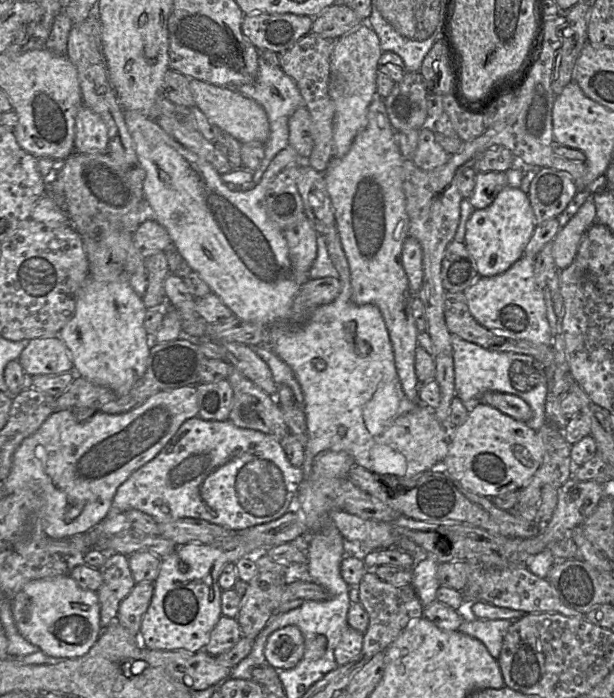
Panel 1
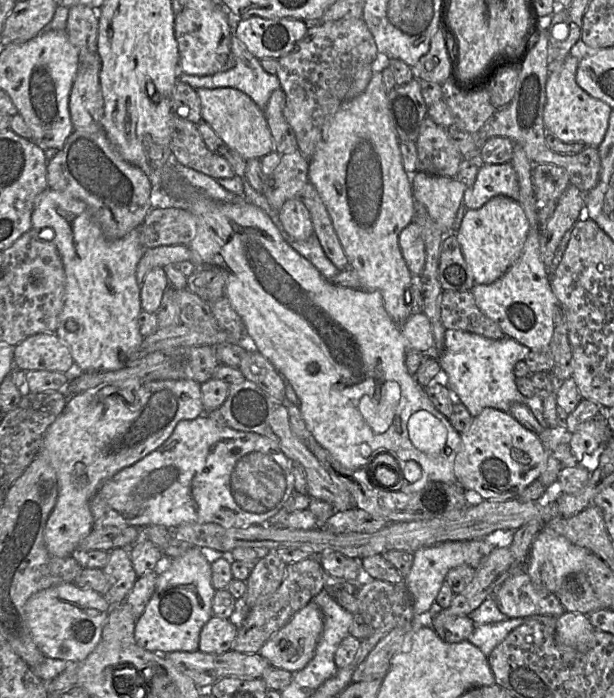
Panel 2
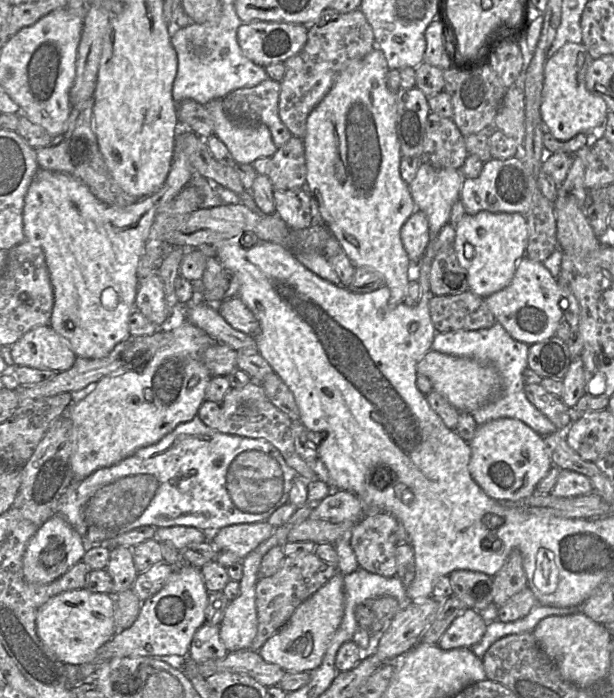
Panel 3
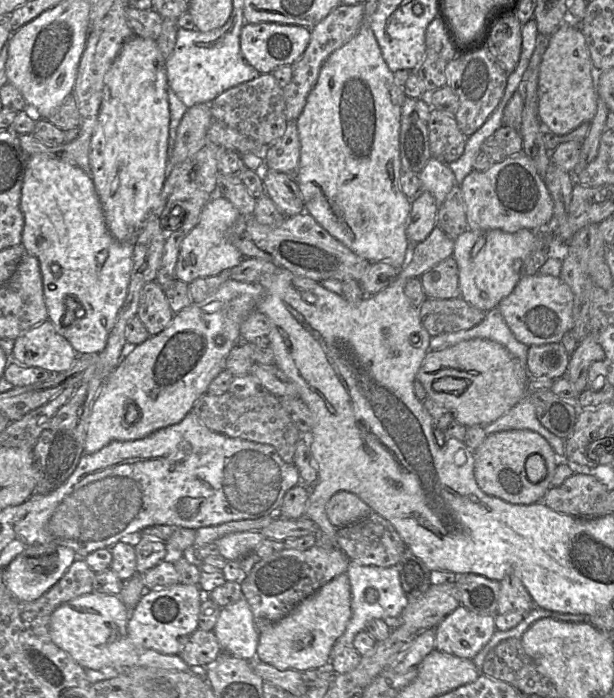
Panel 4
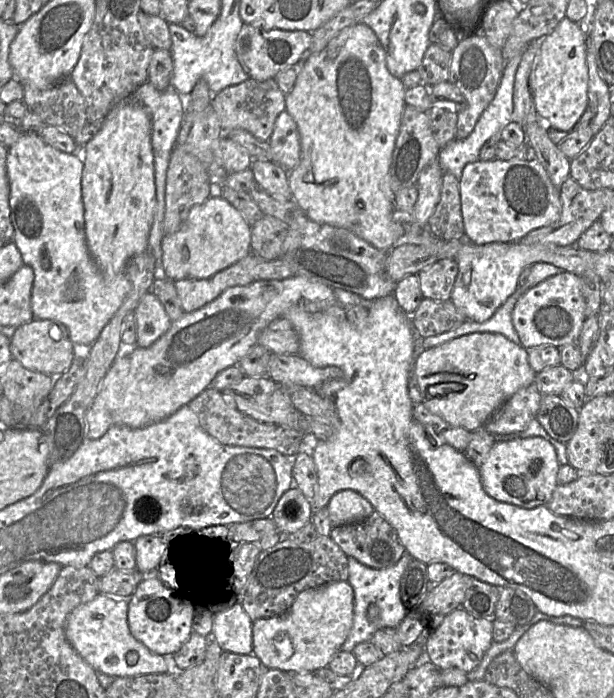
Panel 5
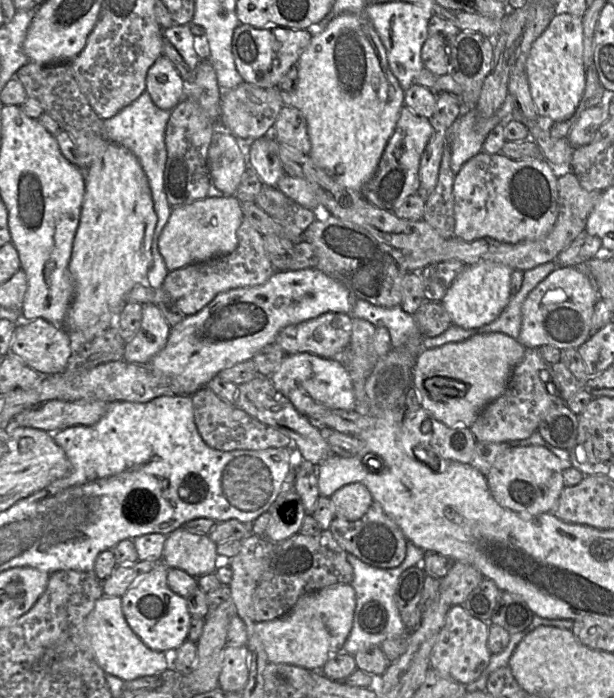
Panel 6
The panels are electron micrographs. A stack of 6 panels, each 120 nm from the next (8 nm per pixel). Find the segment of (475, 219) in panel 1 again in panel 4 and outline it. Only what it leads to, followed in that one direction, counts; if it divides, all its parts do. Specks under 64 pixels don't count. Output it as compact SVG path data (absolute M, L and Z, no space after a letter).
M467 229L454 240L453 258L458 267L460 297L470 305L488 312L508 296L521 278L525 258L533 249L536 236L530 229L514 233L500 229Z

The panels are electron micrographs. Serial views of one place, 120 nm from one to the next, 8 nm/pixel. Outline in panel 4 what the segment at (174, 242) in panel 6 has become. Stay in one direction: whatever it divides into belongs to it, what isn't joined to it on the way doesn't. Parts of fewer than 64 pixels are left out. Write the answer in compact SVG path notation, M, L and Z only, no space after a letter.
M215 196L202 209L197 225L183 239L175 267L176 279L189 284L198 278L215 276L239 265L244 256L230 242L228 233L239 218L239 210L223 196Z

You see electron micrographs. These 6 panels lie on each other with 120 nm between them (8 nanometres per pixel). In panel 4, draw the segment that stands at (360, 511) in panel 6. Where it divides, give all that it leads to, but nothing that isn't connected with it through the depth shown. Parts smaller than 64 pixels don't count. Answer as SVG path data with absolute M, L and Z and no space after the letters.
M338 491L326 503L326 515L336 528L367 517L371 508L357 495L348 491Z

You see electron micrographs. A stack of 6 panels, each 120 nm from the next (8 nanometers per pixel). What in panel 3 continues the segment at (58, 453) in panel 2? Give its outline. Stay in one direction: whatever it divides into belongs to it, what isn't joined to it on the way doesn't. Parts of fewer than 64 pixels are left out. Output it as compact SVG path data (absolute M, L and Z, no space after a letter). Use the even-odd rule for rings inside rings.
M183 310L168 326L172 332L169 344L159 349L141 368L120 371L100 379L82 395L76 395L66 411L72 422L71 467L73 481L81 481L98 469L110 467L133 455L138 449L152 445L183 422L189 422L205 401L211 375L202 362L205 349L214 340L202 329L189 322ZM59 514L48 519L29 540L23 555L23 575L30 583L50 583L63 575L86 553L81 536Z

